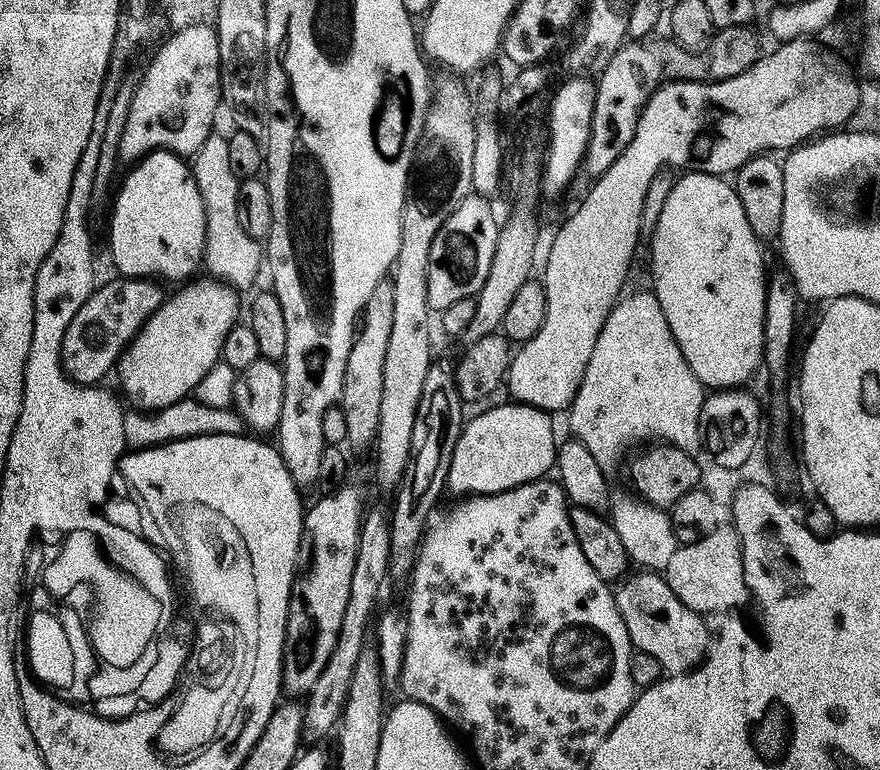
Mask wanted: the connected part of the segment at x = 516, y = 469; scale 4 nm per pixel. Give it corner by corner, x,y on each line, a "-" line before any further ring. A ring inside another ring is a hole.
509,402
497,408
486,409
473,420
467,421
463,425
456,445
450,451
450,459
446,464
447,491
452,491
456,498
492,496
495,492
505,492
545,477
555,467
558,447
558,440
554,438
552,420
553,417
540,408

